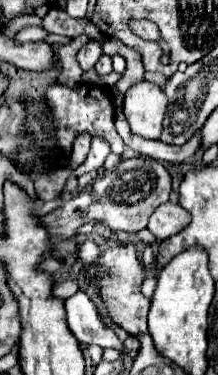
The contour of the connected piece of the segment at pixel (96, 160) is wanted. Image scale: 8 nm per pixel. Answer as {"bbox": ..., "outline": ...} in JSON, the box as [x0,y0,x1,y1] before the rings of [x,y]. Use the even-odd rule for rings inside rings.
{"bbox":[74,136,112,176],"outline":[[[94,136],[94,138],[92,138],[92,148],[90,148],[88,158],[84,160],[84,164],[80,164],[80,166],[74,170],[76,176],[82,176],[84,172],[92,172],[92,170],[102,168],[104,160],[106,160],[106,156],[108,156],[110,152],[112,152],[112,150],[110,150],[110,144],[106,144],[106,140],[102,140],[102,138]]]}

